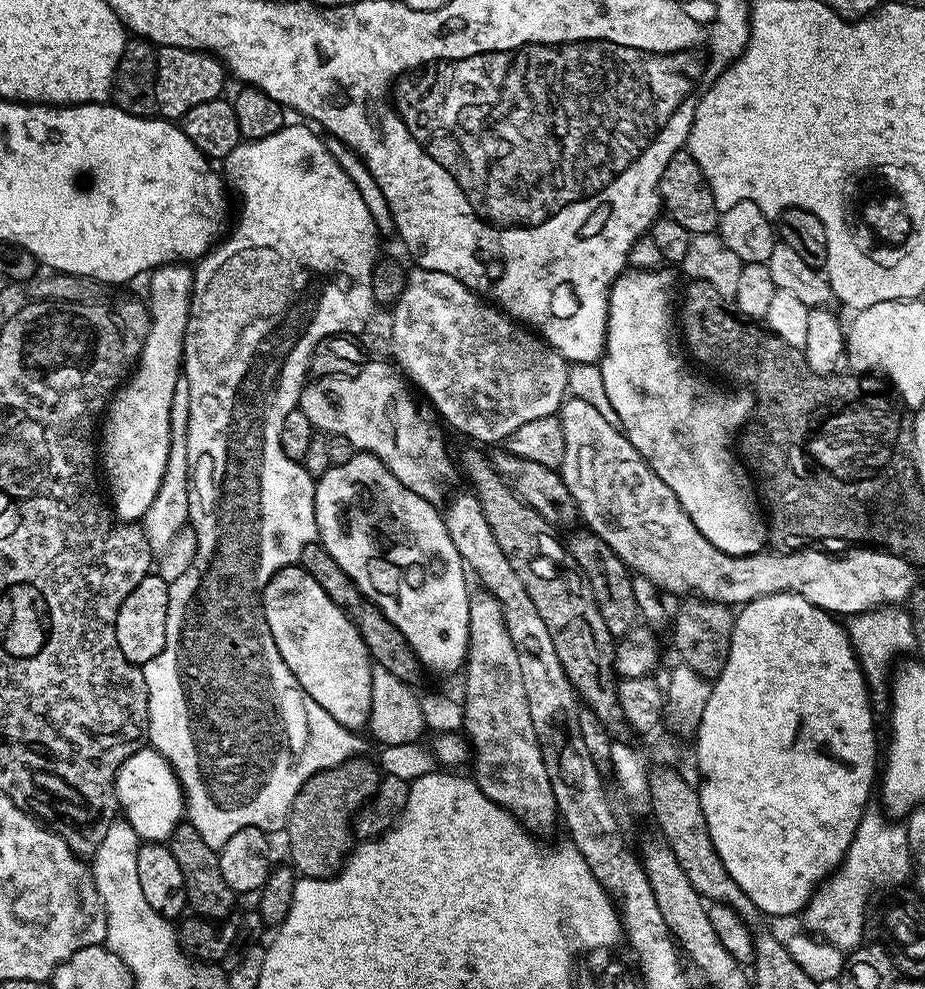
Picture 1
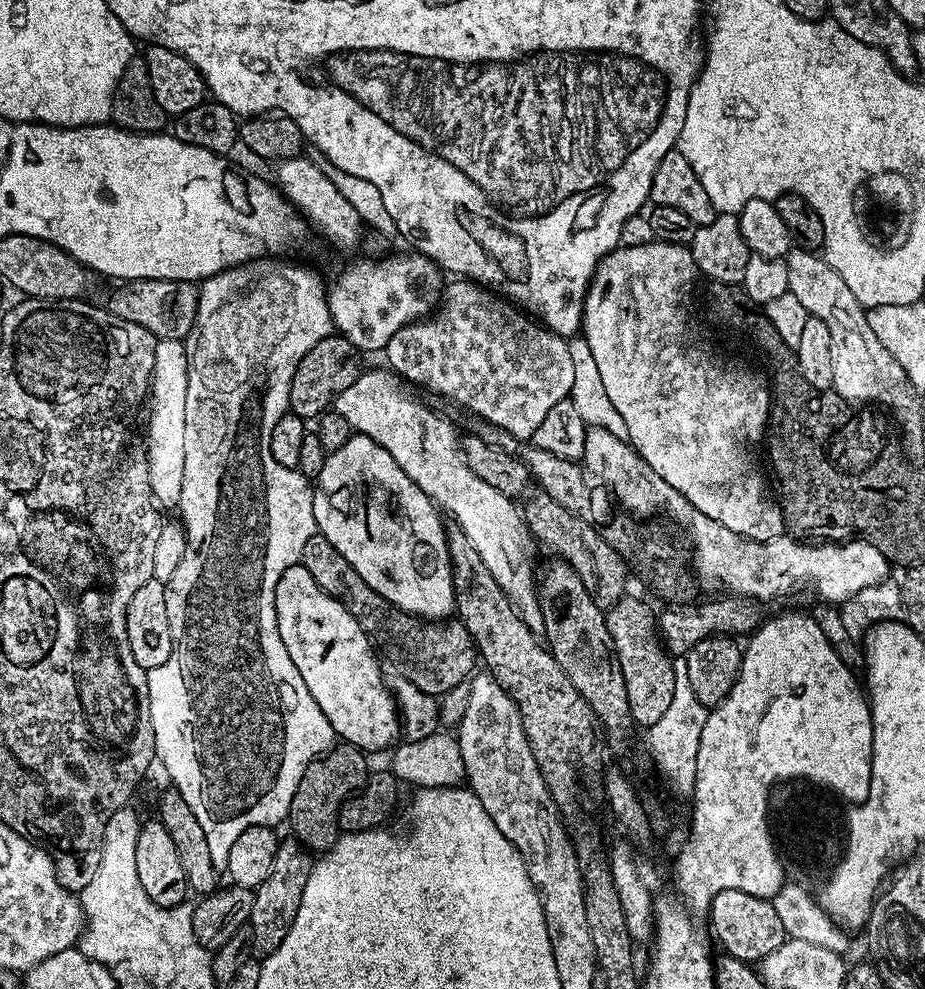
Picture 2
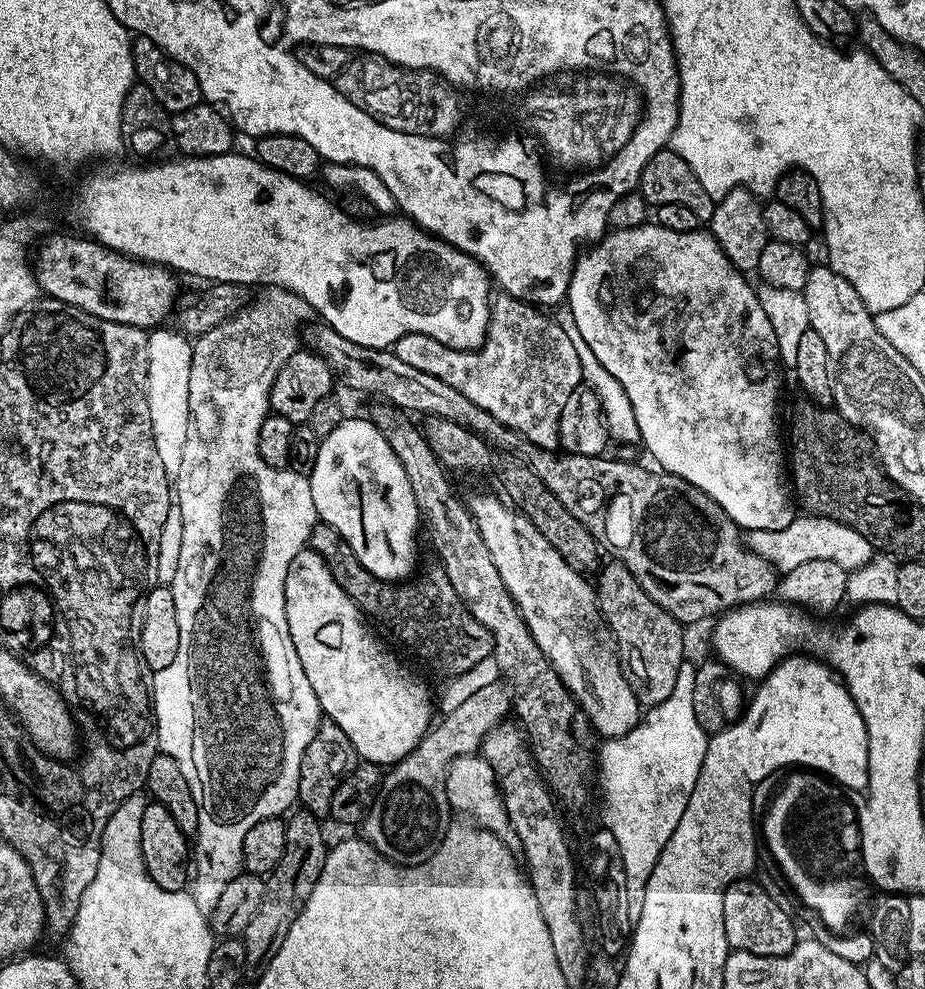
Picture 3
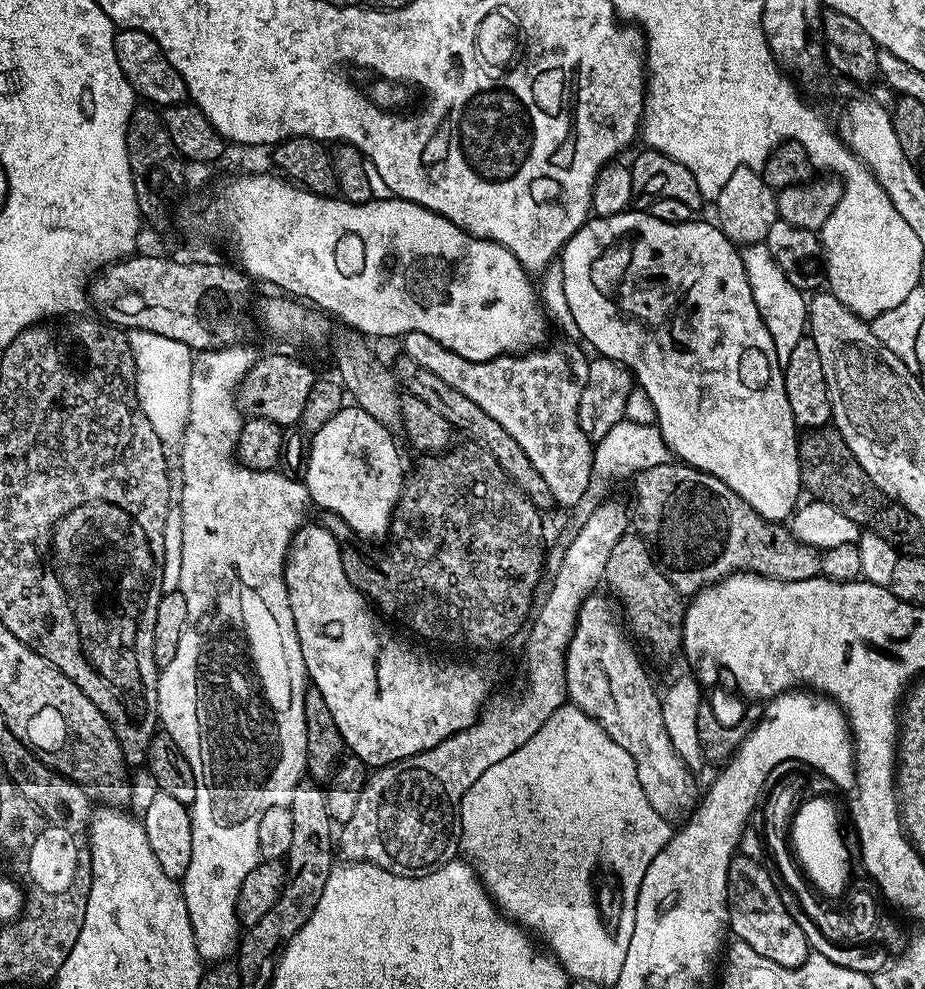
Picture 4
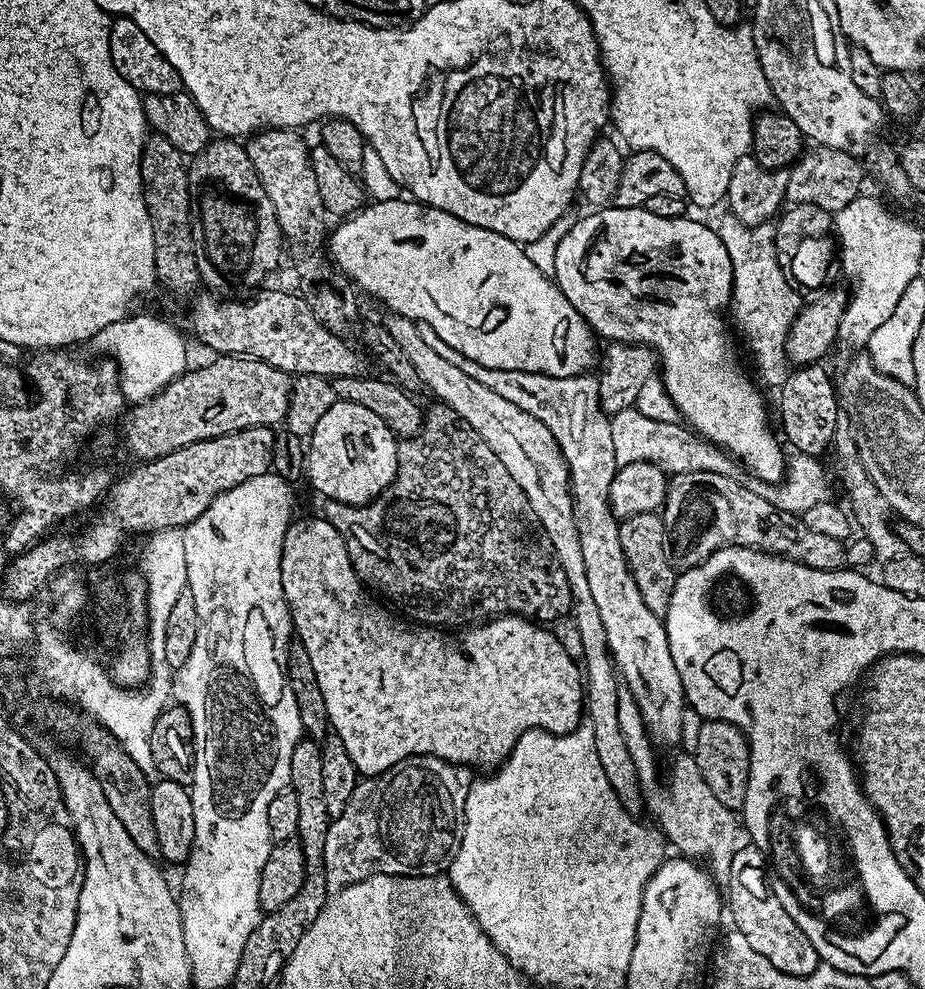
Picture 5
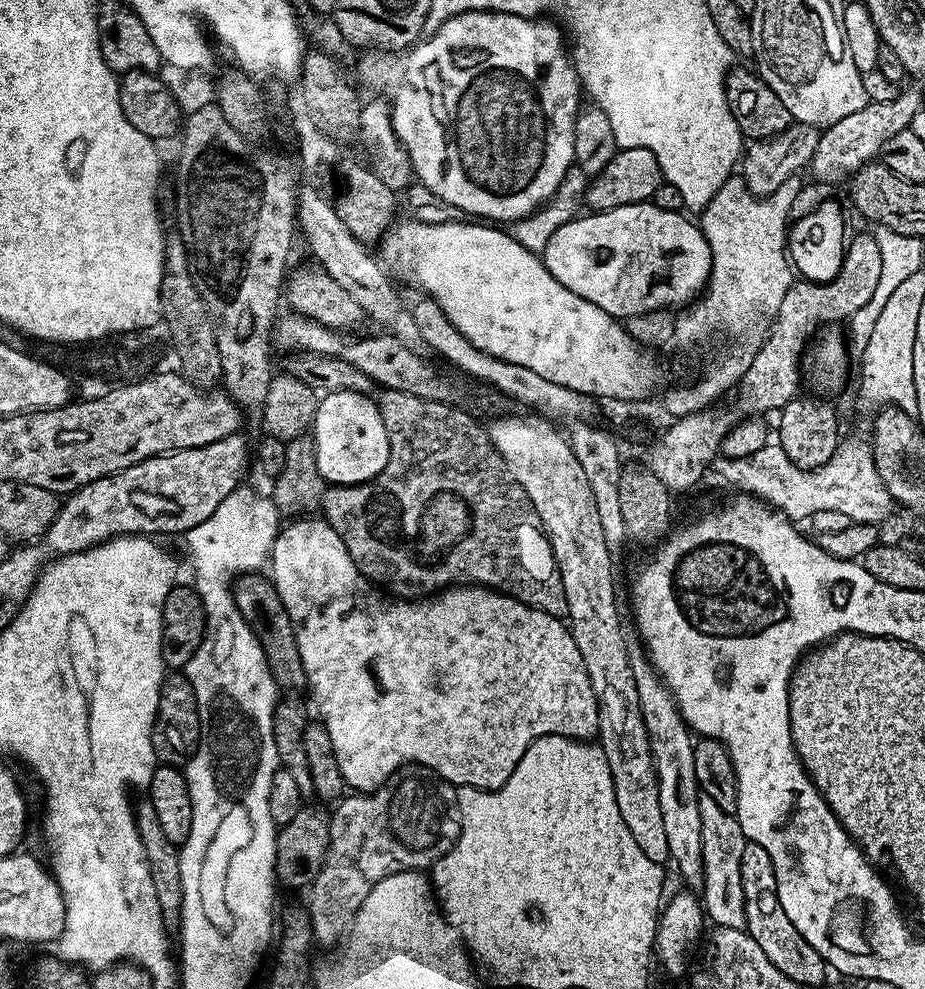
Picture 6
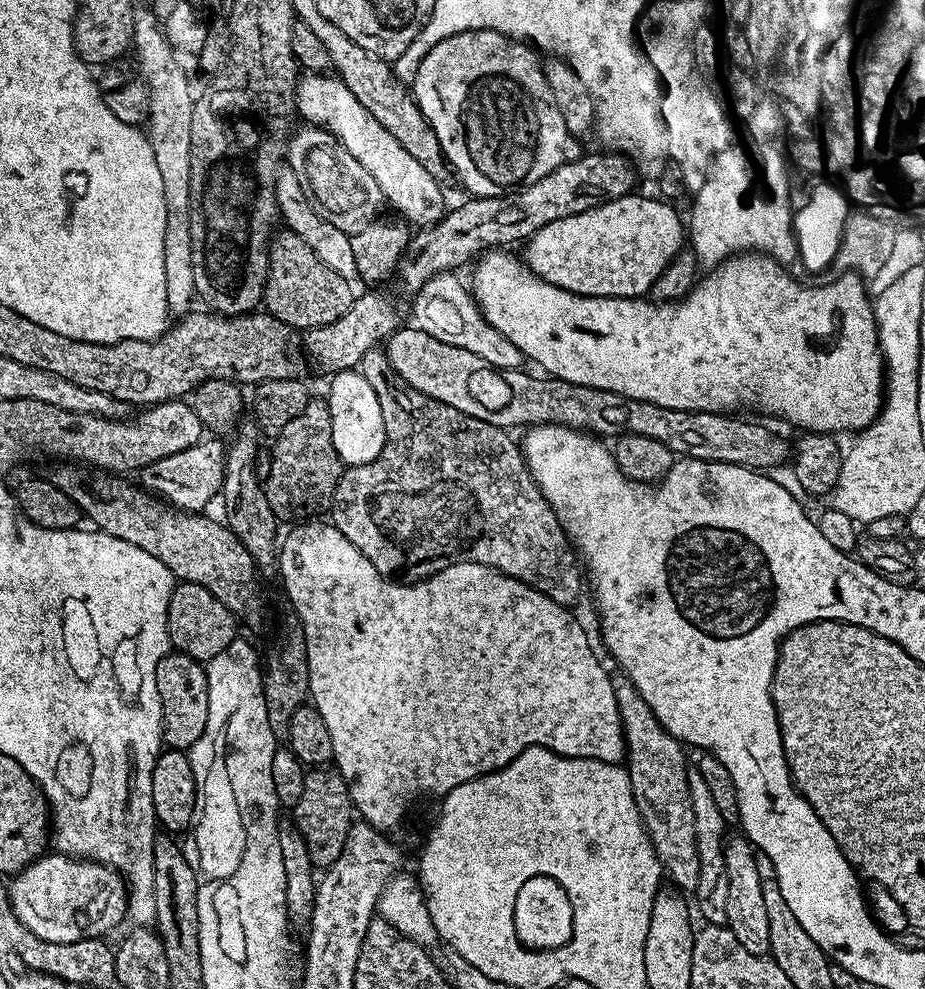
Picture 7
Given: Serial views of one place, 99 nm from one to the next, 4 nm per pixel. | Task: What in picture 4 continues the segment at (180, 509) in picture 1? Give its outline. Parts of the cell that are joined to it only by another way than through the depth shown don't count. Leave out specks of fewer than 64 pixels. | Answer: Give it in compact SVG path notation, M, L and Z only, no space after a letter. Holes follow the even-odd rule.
M150 330L129 331L127 338L136 363L136 397L142 406L142 414L150 418L150 426L154 426L154 434L158 434L158 438L164 445L179 445L184 439L184 431L190 414L190 374L194 359L193 349L187 348L182 342L174 342L174 338L162 338L162 334L150 334Z

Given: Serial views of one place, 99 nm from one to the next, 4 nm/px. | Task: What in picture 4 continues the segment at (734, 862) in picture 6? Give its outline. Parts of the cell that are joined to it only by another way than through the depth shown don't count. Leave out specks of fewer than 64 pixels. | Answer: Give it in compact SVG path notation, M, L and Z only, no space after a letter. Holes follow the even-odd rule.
M593 594L582 602L568 653L564 655L567 699L597 720L608 737L634 758L638 786L642 786L646 802L650 802L658 814L672 818L676 808L691 809L697 803L696 780L692 777L695 775L666 730L661 693L656 693L639 654L628 645L629 637L626 634L624 637L616 625L608 605L609 597L600 595Z

